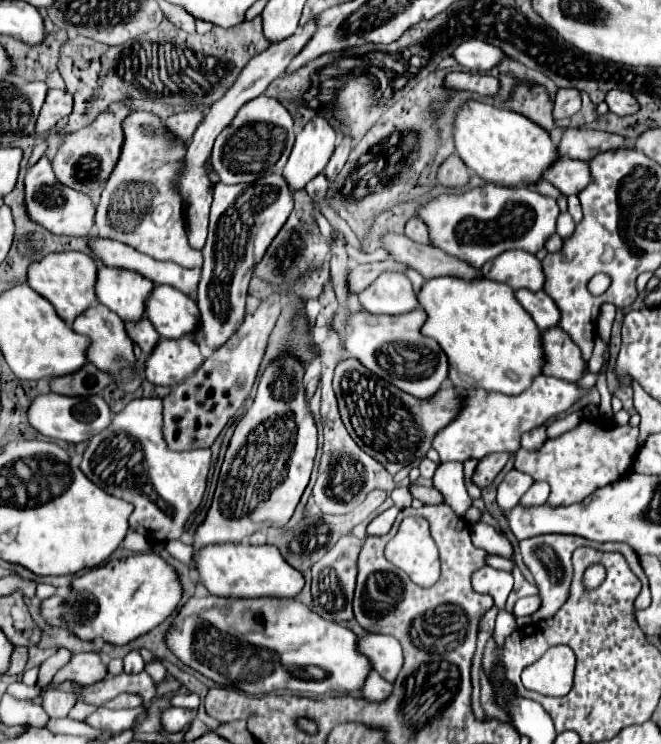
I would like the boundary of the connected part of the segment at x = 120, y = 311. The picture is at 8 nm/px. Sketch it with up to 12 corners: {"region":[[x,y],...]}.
{"region":[[99,267],[97,301],[123,321],[143,317],[155,287],[143,275]]}

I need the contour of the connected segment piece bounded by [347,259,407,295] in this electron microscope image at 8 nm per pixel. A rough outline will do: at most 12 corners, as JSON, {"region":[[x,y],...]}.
{"region":[[397,261],[357,265],[347,273],[347,289],[355,295],[381,271],[401,271]]}

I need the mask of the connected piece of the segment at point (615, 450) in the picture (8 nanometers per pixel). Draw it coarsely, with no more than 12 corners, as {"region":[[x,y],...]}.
{"region":[[599,415],[515,451],[515,469],[571,505],[615,483],[637,455],[637,427]]}

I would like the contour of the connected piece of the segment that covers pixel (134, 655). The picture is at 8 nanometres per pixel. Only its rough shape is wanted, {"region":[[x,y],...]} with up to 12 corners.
{"region":[[139,651],[123,659],[125,673],[141,673],[145,661]]}

